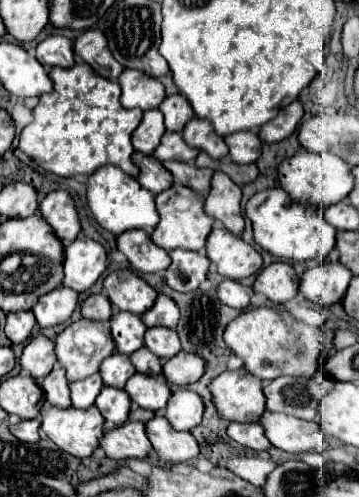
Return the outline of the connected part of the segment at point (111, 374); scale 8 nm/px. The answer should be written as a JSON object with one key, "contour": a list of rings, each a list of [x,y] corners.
{"contour":[[[115,352],[115,354],[111,354],[109,358],[103,360],[99,374],[101,374],[101,378],[107,386],[123,388],[125,382],[135,374],[135,368],[133,368],[129,356]]]}

